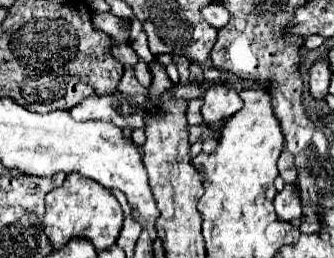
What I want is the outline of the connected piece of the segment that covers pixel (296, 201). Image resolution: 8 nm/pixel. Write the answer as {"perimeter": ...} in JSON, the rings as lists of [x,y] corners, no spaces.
{"perimeter":[[[286,183],[286,187],[276,195],[274,207],[278,211],[278,219],[282,219],[282,221],[292,221],[296,217],[302,217],[302,207],[300,207],[300,197],[298,197],[298,185]]]}

